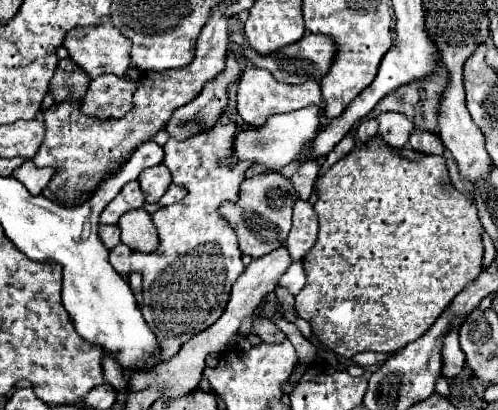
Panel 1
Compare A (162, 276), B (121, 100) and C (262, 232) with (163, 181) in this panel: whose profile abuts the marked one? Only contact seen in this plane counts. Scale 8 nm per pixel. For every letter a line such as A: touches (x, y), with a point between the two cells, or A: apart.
A: touches (169, 171)
B: apart
C: apart

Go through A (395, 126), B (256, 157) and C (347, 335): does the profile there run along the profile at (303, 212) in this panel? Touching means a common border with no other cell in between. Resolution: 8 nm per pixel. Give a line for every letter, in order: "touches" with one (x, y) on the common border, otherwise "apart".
A: apart
B: apart
C: touches (317, 232)

